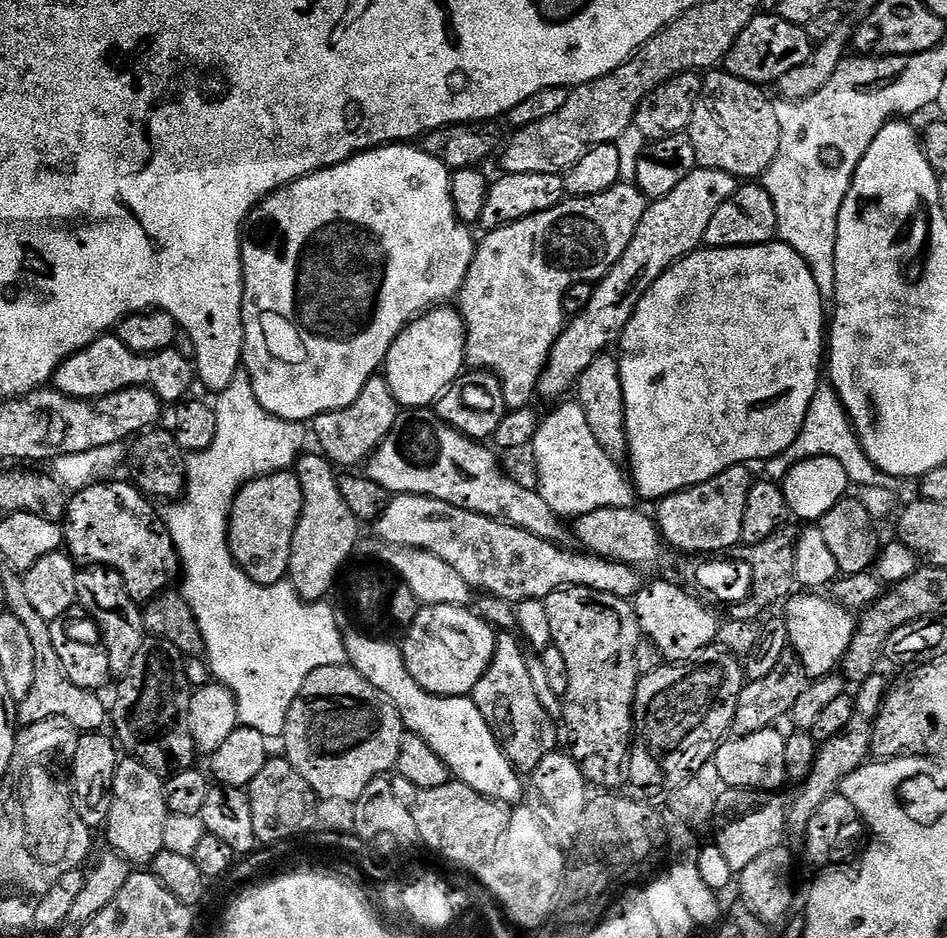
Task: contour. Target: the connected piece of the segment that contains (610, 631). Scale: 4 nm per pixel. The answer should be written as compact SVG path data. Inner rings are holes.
M559 588L543 600L550 618L551 647L562 654L568 671L568 689L562 697L564 716L562 728L568 731L572 743L570 755L578 762L589 785L600 790L616 790L626 776L626 761L630 755L634 735L632 707L636 705L638 673L634 654L642 633L635 607L625 597L599 592L593 588Z

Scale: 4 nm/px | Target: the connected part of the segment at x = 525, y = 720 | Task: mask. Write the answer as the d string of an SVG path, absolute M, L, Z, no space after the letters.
M501 631L497 635L496 649L490 666L486 670L486 674L482 674L480 681L472 687L470 695L478 706L478 710L482 710L482 718L486 718L490 730L495 734L496 741L500 743L501 750L506 754L506 758L512 763L513 768L521 774L531 774L538 766L538 762L542 762L542 758L546 758L546 754L557 751L556 728L558 732L558 724L542 708L541 702L534 694L534 687L531 685L530 673L527 669L529 661L524 660L524 652L520 649L519 643L521 644L521 641L511 631Z

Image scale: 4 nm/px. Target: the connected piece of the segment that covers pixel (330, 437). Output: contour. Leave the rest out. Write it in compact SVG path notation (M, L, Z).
M377 374L370 378L370 382L366 382L362 394L358 394L358 398L354 398L350 406L327 412L311 421L310 432L314 440L320 443L319 451L327 456L333 465L344 470L352 470L357 467L355 464L363 465L376 451L377 446L386 438L386 434L390 434L401 411L387 379Z

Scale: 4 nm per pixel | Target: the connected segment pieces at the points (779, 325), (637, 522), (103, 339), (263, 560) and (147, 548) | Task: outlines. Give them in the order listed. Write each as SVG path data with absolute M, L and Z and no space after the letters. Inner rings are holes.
M773 242L770 244L751 244L745 248L705 248L684 256L677 264L671 264L666 271L659 276L648 288L648 293L638 302L638 306L634 310L634 314L630 318L630 322L624 327L624 334L618 341L618 359L620 362L620 377L622 378L622 394L624 395L624 405L626 406L626 426L628 431L628 454L626 464L632 467L630 471L630 480L634 485L635 491L645 496L651 502L659 502L664 497L680 492L683 488L693 488L695 484L706 482L710 478L714 478L718 474L722 474L722 470L733 468L736 464L745 466L751 465L751 460L763 462L770 459L771 456L782 454L782 450L786 450L794 442L794 438L798 438L798 434L802 430L802 422L806 422L806 410L810 410L810 398L814 398L814 394L818 390L818 386L822 383L822 365L826 360L826 316L824 320L824 304L825 297L821 296L818 290L818 282L814 282L814 274L810 274L810 266L797 252L795 252L789 244Z
M639 507L630 508L606 508L598 509L593 512L587 512L581 516L575 517L574 520L574 540L583 551L594 555L601 556L607 560L613 560L619 564L628 564L634 569L643 570L647 564L656 564L663 558L666 553L666 545L659 528L656 527L655 519L644 512L639 512Z
M105 334L62 361L51 383L57 392L79 400L97 400L127 388L149 388L165 405L176 406L189 395L192 380L194 384L193 362L182 358L175 348L153 356L139 356L134 350L126 350L114 334Z
M295 471L272 472L243 484L228 516L228 549L256 584L279 584L288 575L294 530L302 514L302 486Z
M116 478L111 482L101 482L79 489L69 499L68 514L62 521L62 527L66 551L77 565L118 570L118 574L122 574L124 585L128 587L130 598L134 598L137 604L143 606L161 592L169 591L175 585L172 583L181 579L182 565L178 550L170 538L170 530L164 525L163 515L158 511L157 505L145 496L135 483L127 483L123 484L120 478Z

